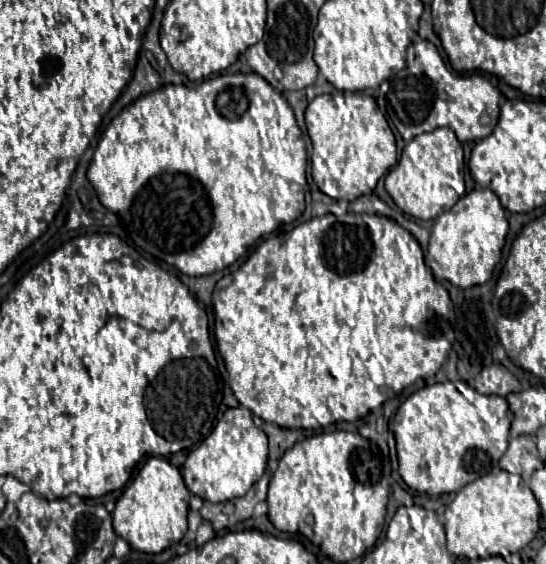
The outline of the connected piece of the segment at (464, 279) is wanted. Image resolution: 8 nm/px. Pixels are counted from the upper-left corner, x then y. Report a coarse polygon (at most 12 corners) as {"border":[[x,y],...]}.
{"border":[[488,188],[436,218],[425,263],[458,288],[484,284],[508,220]]}

